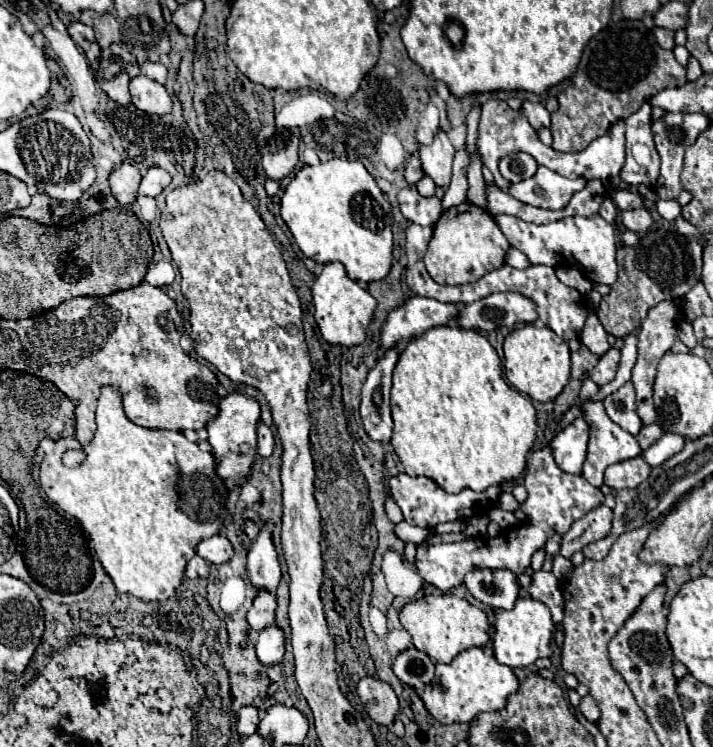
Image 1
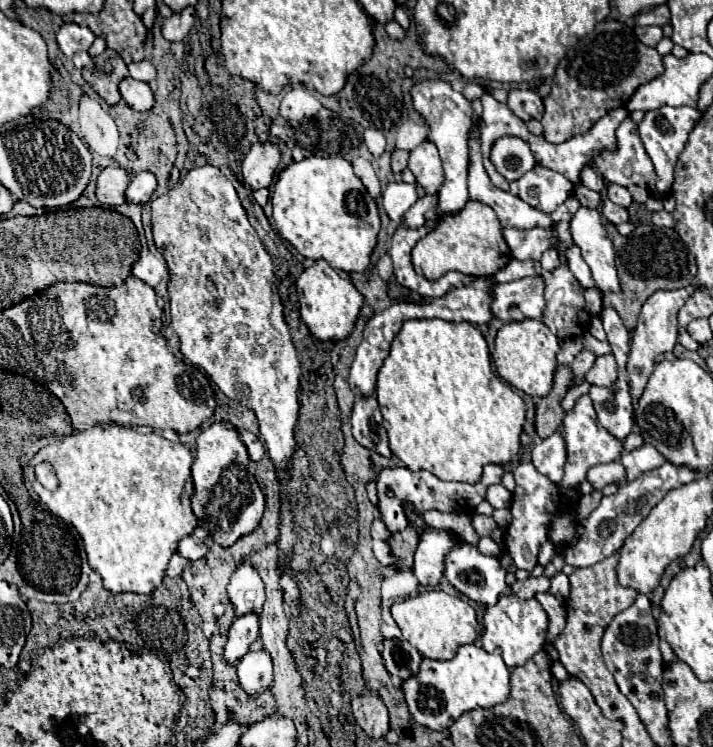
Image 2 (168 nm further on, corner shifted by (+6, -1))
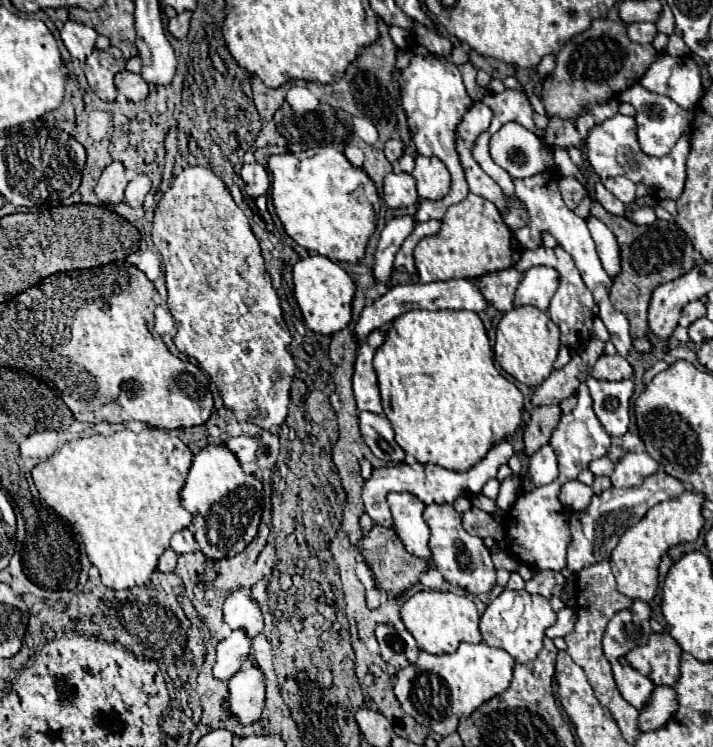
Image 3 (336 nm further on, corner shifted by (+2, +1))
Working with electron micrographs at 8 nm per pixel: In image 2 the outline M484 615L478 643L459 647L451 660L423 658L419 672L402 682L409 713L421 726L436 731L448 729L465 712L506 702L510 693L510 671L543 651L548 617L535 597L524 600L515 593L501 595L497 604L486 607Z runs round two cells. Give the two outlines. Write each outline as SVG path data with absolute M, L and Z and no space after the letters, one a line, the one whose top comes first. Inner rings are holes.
M515 593L501 595L494 606L486 607L483 616L483 630L479 642L483 650L489 653L500 653L508 669L515 669L533 658L537 652L543 651L546 644L548 617L547 612L535 597L524 600Z
M478 643L463 645L451 660L423 658L419 672L402 682L404 701L421 726L436 731L448 729L465 712L506 702L510 693L510 671L500 653L486 652Z

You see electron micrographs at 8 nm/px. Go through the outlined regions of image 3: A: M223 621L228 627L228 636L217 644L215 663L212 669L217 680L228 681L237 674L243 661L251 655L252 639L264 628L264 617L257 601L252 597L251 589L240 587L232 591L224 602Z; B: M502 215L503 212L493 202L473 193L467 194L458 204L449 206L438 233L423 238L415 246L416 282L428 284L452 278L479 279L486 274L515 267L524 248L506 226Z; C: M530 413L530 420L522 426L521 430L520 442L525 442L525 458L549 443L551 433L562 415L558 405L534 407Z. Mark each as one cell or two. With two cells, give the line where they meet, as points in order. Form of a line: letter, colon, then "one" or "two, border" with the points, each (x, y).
A: two, border (229, 631), (232, 629), (242, 629), (251, 639)
B: one
C: one

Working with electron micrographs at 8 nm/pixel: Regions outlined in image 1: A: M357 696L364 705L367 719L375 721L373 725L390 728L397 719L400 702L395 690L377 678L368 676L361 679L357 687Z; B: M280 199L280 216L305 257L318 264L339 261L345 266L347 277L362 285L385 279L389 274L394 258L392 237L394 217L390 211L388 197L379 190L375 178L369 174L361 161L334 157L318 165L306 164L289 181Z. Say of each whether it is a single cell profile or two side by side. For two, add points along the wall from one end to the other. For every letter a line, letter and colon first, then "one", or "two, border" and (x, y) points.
A: one
B: one

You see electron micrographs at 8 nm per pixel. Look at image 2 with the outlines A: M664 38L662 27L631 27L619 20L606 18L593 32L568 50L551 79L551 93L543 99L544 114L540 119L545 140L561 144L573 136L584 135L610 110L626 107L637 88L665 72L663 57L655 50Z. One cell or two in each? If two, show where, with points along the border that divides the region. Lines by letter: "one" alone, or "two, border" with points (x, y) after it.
A: two, border (634, 27), (633, 30), (636, 36), (643, 43), (654, 48)

